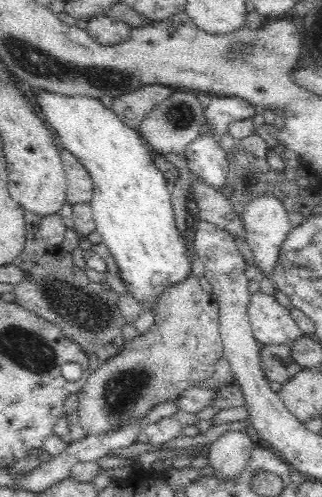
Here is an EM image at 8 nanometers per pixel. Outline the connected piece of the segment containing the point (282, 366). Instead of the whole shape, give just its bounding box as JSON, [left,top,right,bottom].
[260,344,301,385]

